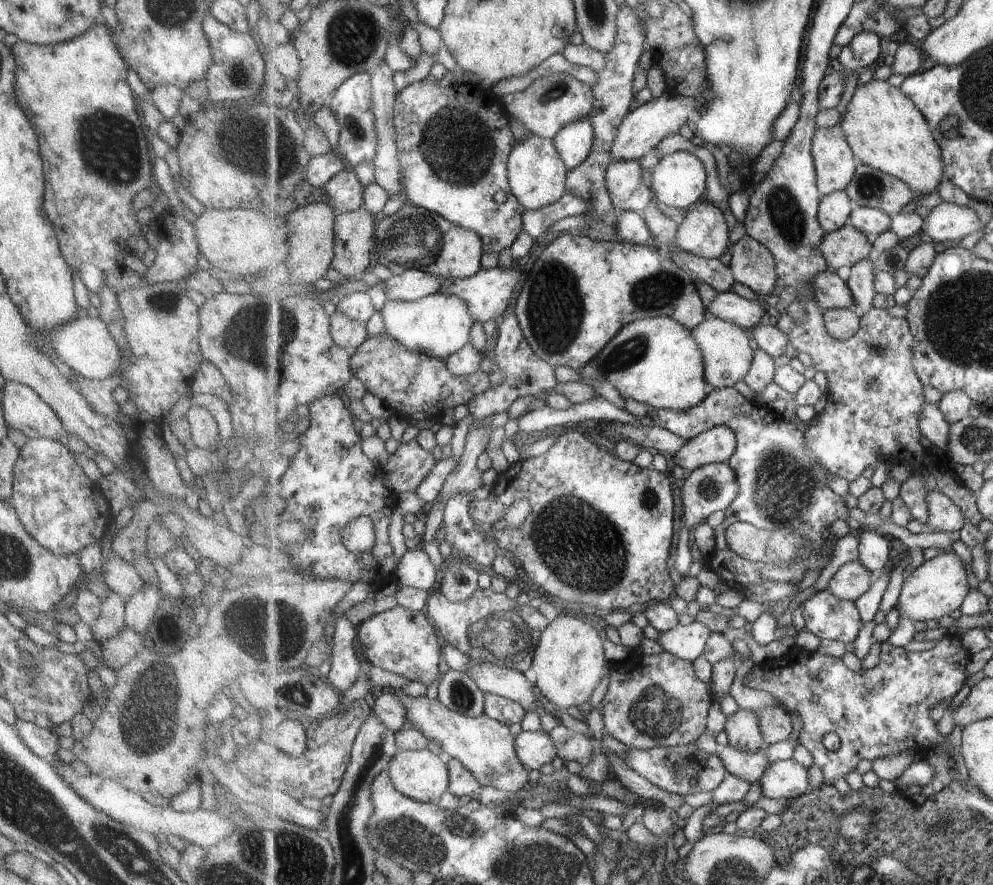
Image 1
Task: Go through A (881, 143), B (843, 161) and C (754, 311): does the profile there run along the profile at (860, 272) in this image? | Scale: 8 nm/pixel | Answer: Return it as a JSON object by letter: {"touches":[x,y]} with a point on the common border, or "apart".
{"A":"apart","B":"apart","C":"apart"}

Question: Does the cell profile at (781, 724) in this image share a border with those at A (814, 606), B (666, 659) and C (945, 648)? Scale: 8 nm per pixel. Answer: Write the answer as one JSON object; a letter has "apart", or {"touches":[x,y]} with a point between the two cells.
{"A":"apart","B":"apart","C":{"touches":[784,708]}}

